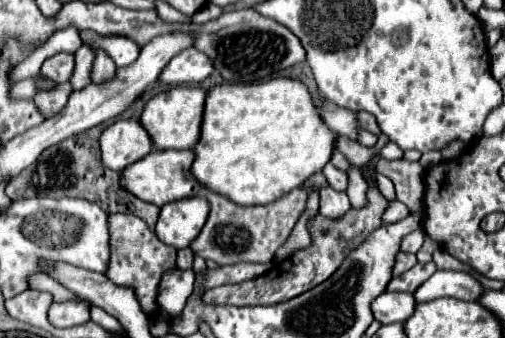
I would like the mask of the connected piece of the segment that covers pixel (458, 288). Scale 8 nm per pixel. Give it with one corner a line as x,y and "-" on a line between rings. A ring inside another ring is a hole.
437,270
427,282
423,282
415,298
417,302
437,300
443,296
459,298
459,300
477,300
485,288
467,272
455,272
455,270

